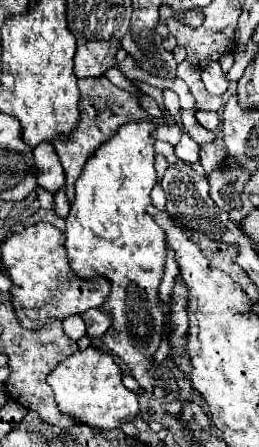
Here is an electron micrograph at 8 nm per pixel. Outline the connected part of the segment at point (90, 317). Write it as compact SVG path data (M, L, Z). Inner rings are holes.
M89 309L89 311L81 313L81 319L87 325L87 337L103 337L103 333L111 325L111 317L107 313L103 313L101 309Z

